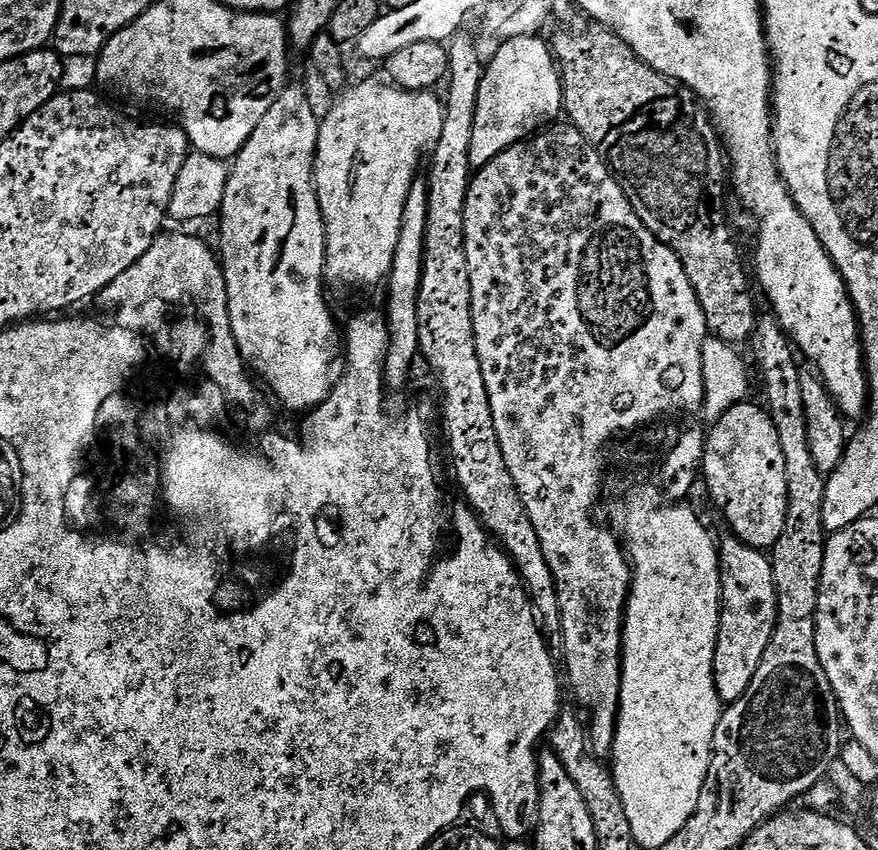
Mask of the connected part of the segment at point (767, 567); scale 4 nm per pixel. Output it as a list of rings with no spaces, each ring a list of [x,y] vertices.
[[[735,534],[719,537],[720,633],[716,639],[714,672],[717,691],[725,705],[734,703],[754,682],[762,654],[776,629],[780,603],[771,559],[761,549],[744,544]]]

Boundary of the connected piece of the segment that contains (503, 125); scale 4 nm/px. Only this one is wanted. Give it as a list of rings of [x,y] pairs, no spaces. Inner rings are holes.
[[[539,35],[509,36],[503,41],[504,45],[493,54],[492,61],[487,61],[482,86],[478,86],[478,110],[474,110],[474,138],[470,138],[470,162],[473,169],[486,167],[510,146],[539,133],[555,121],[552,119],[556,115],[564,112],[564,79],[560,77],[560,65],[552,54],[549,41],[540,39]]]

